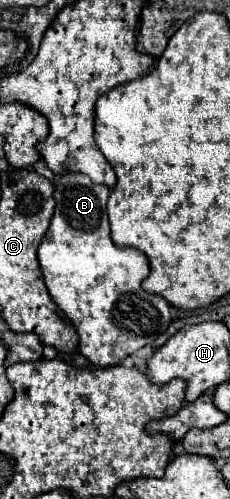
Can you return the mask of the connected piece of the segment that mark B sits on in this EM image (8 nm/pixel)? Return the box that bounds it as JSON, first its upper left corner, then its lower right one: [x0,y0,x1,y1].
[38,173,170,367]

